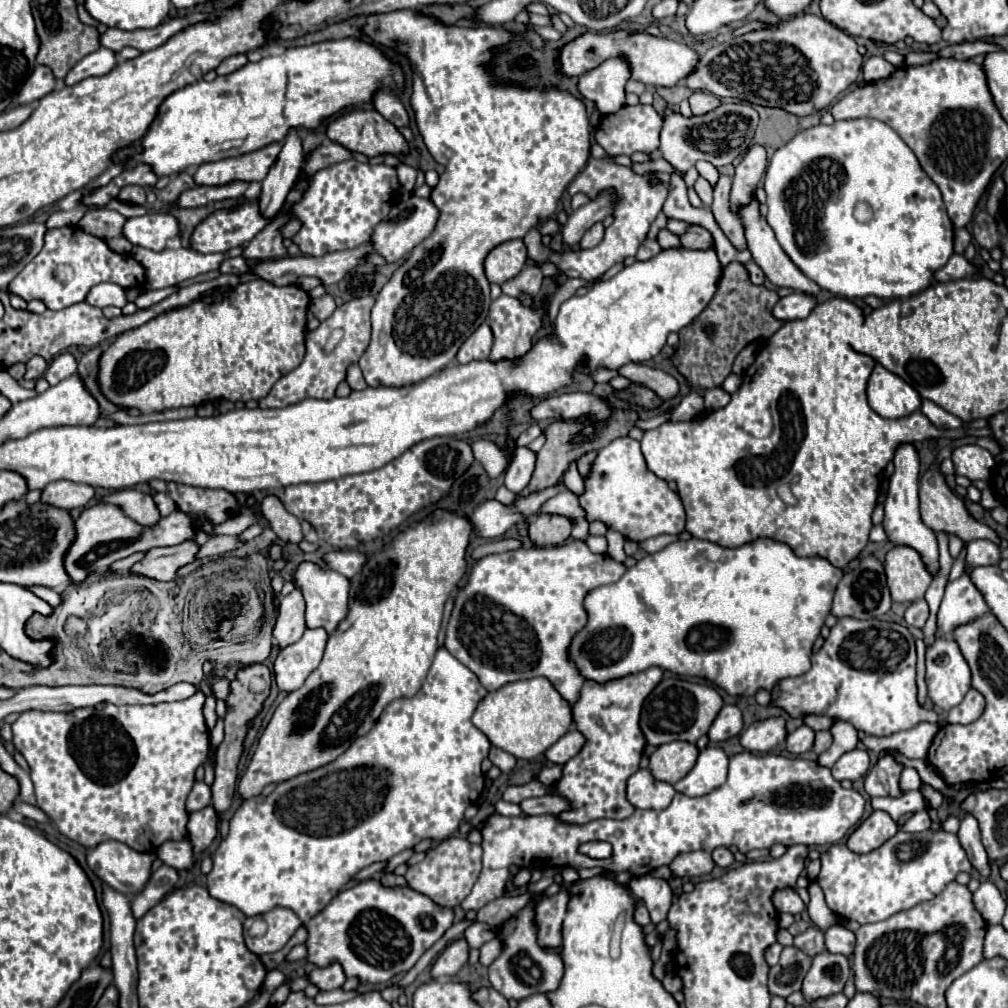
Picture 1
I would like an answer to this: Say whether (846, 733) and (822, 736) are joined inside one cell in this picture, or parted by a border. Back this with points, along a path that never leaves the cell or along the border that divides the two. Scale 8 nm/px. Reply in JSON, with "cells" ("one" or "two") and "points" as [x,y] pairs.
{"cells":"two","points":[[815,756],[819,756],[821,753],[824,753],[833,744],[833,736],[831,735],[830,730]]}

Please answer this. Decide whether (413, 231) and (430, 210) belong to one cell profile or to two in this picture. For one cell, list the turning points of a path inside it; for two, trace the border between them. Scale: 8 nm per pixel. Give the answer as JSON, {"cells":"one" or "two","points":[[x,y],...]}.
{"cells":"one","points":[[420,221]]}

